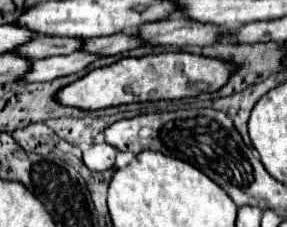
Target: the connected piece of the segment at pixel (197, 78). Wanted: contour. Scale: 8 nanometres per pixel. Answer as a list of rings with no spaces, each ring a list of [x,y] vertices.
[[[186,51],[144,55],[144,57],[126,57],[114,65],[94,69],[86,77],[64,87],[56,99],[62,105],[80,107],[80,109],[104,109],[124,103],[144,103],[158,99],[182,99],[198,97],[202,93],[214,93],[222,89],[228,79],[236,73],[238,65],[234,61],[194,55]]]

